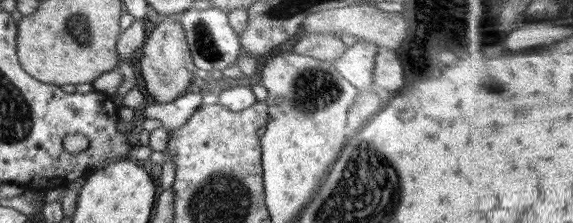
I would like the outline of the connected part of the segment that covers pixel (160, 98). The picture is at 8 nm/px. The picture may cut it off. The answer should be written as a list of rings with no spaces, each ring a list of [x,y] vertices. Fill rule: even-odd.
[[[166,16],[165,20],[151,29],[150,35],[142,45],[142,50],[143,57],[139,61],[139,67],[145,83],[143,93],[146,101],[150,102],[150,99],[153,99],[156,103],[169,103],[185,94],[187,88],[196,79],[195,72],[198,67],[195,67],[192,60],[183,26],[178,20]]]

